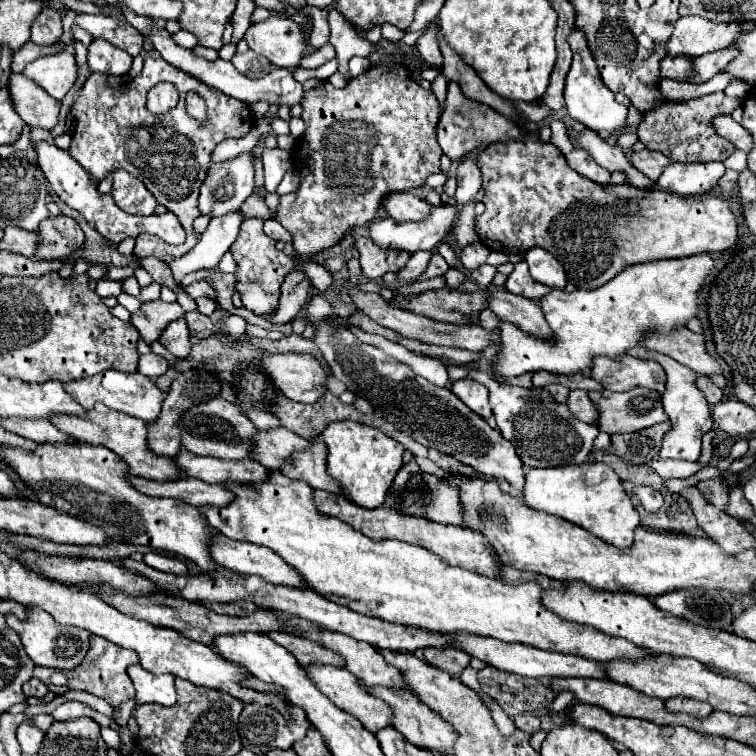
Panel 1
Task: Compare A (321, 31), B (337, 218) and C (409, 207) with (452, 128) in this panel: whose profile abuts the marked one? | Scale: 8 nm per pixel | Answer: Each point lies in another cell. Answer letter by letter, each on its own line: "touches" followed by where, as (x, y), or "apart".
A: apart
B: touches (436, 134)
C: apart

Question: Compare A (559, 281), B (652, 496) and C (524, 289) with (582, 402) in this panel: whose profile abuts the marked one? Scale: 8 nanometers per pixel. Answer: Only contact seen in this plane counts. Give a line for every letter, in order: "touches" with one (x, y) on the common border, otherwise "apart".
A: apart
B: apart
C: apart

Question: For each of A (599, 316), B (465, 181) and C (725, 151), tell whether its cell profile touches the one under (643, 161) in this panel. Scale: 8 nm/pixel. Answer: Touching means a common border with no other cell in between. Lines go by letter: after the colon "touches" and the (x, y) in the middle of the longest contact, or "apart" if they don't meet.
A: apart
B: apart
C: touches (660, 152)

